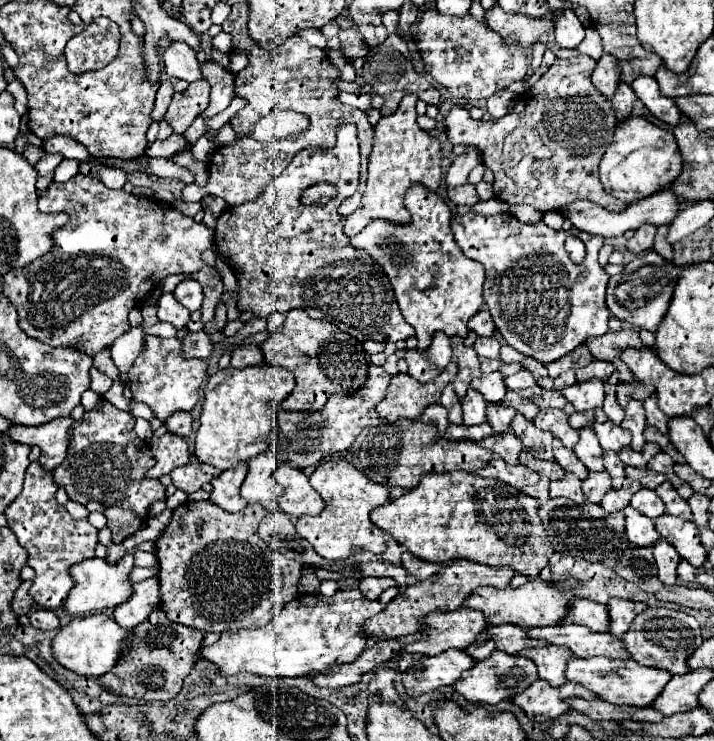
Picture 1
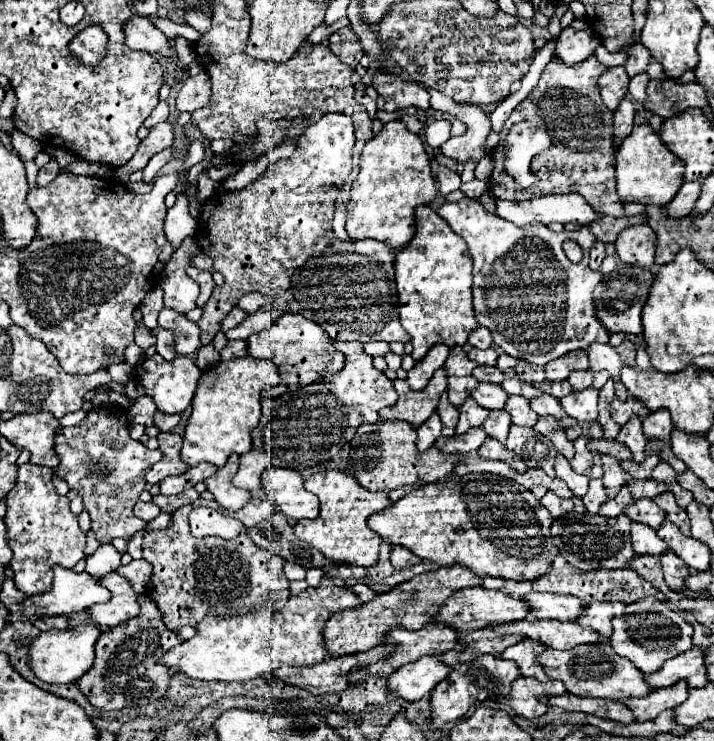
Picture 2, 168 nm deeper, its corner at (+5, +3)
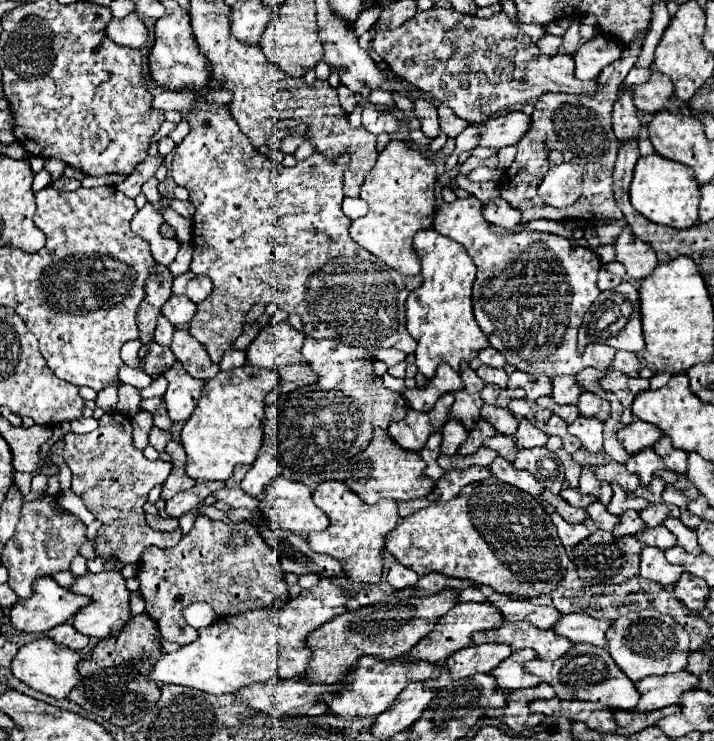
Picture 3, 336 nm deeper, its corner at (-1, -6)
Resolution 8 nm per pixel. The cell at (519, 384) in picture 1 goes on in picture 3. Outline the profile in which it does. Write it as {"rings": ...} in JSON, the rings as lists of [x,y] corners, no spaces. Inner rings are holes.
{"rings":[[[511,399],[511,403],[507,405],[507,409],[515,415],[515,417],[527,417],[529,421],[543,421],[551,415],[551,409],[545,409],[545,407],[539,407],[535,401],[529,401],[529,399]]]}

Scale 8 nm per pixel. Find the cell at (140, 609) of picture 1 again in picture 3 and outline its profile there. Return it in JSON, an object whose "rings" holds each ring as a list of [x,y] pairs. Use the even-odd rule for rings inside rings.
{"rings":[[[101,571],[101,573],[87,573],[83,577],[77,577],[75,585],[69,587],[71,591],[75,593],[81,593],[81,595],[87,595],[91,597],[91,603],[89,607],[81,609],[75,619],[73,619],[73,625],[77,631],[81,631],[83,635],[87,637],[99,637],[99,639],[105,639],[105,637],[111,637],[111,635],[117,635],[125,623],[131,619],[131,611],[129,611],[129,589],[125,585],[125,579],[123,575],[119,575],[119,571]]]}

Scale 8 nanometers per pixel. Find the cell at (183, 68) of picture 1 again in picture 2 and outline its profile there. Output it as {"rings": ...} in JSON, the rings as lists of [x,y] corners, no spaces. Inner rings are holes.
{"rings":[[[131,16],[131,22],[123,26],[123,32],[125,32],[125,44],[131,50],[145,50],[149,54],[159,52],[165,58],[171,54],[167,36],[159,28],[155,28],[151,20],[145,16]]]}

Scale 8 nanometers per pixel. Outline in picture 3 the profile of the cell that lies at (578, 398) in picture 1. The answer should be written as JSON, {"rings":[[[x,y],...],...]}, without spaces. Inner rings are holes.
{"rings":[[[579,415],[571,425],[569,433],[579,437],[583,447],[591,453],[599,453],[603,447],[603,423],[593,417],[583,417]]]}

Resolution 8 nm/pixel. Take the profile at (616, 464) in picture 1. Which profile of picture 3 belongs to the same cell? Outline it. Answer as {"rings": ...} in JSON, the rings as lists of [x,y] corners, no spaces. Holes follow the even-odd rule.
{"rings":[[[611,483],[611,487],[613,487],[613,499],[609,501],[607,509],[609,509],[611,513],[615,513],[615,515],[621,515],[621,513],[627,511],[627,509],[641,511],[641,509],[645,509],[645,507],[649,505],[649,503],[647,503],[645,499],[641,499],[641,497],[629,497],[619,483]]]}

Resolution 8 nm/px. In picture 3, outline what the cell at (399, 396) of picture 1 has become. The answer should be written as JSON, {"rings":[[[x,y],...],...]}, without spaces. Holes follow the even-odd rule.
{"rings":[[[453,393],[441,395],[431,411],[415,411],[407,409],[407,417],[403,421],[395,421],[389,425],[389,435],[403,447],[411,451],[421,451],[431,433],[441,431],[445,421],[449,419],[449,409],[453,405]]]}

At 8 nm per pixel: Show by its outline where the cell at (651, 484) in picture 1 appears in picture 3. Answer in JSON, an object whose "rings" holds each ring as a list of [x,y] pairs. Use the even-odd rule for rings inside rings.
{"rings":[[[657,503],[657,505],[645,507],[639,515],[641,515],[641,519],[647,523],[647,527],[657,527],[657,525],[661,525],[663,519],[669,517],[669,515],[679,517],[679,509],[673,507],[673,505],[667,505],[667,503]]]}

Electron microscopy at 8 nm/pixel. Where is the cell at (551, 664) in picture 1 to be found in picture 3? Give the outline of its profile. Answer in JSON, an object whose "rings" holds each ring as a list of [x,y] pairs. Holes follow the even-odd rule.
{"rings":[[[513,651],[513,655],[509,655],[505,661],[501,661],[491,673],[495,675],[497,683],[501,683],[501,689],[523,689],[523,687],[537,687],[541,683],[541,679],[537,679],[537,675],[531,675],[523,669],[525,657],[523,651]]]}

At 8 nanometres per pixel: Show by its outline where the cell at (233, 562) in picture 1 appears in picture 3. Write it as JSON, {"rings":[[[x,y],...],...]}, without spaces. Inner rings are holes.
{"rings":[[[197,517],[193,529],[183,535],[175,547],[147,547],[137,569],[139,591],[147,605],[145,611],[157,621],[163,639],[181,645],[197,639],[197,631],[181,617],[181,609],[189,603],[209,603],[219,617],[229,617],[257,607],[281,609],[289,601],[285,571],[277,553],[261,539],[259,525],[253,525],[251,521],[223,523],[209,517]],[[229,531],[247,531],[249,543],[239,549],[227,549],[221,545],[221,535],[227,535]]]}

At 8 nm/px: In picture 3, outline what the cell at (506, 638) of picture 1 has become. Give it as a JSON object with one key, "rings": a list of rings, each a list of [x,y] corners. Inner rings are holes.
{"rings":[[[483,643],[483,645],[469,645],[457,653],[453,653],[443,667],[449,669],[451,679],[469,677],[475,673],[489,673],[493,671],[503,659],[513,653],[513,647],[507,643]]]}

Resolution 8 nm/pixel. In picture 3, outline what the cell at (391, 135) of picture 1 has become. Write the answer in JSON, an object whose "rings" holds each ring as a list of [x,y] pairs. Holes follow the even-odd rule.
{"rings":[[[393,139],[379,153],[377,165],[369,171],[363,187],[361,199],[369,203],[369,213],[355,219],[349,227],[351,237],[363,249],[385,261],[389,267],[403,275],[417,275],[421,263],[413,251],[413,235],[419,229],[429,229],[435,217],[435,165],[429,157],[423,157],[419,149],[409,147],[409,143]]]}

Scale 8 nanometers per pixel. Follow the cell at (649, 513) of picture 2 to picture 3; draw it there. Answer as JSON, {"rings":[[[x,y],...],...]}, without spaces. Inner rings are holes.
{"rings":[[[661,525],[661,527],[647,527],[645,531],[637,533],[637,539],[643,545],[651,545],[651,547],[659,547],[659,549],[669,549],[669,547],[677,545],[677,539],[673,537],[673,533],[667,531],[665,525]]]}

